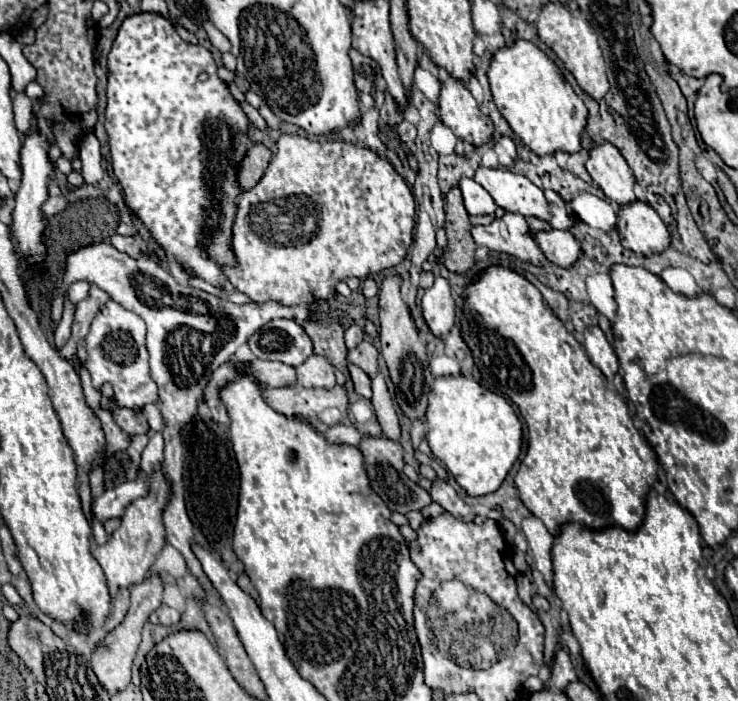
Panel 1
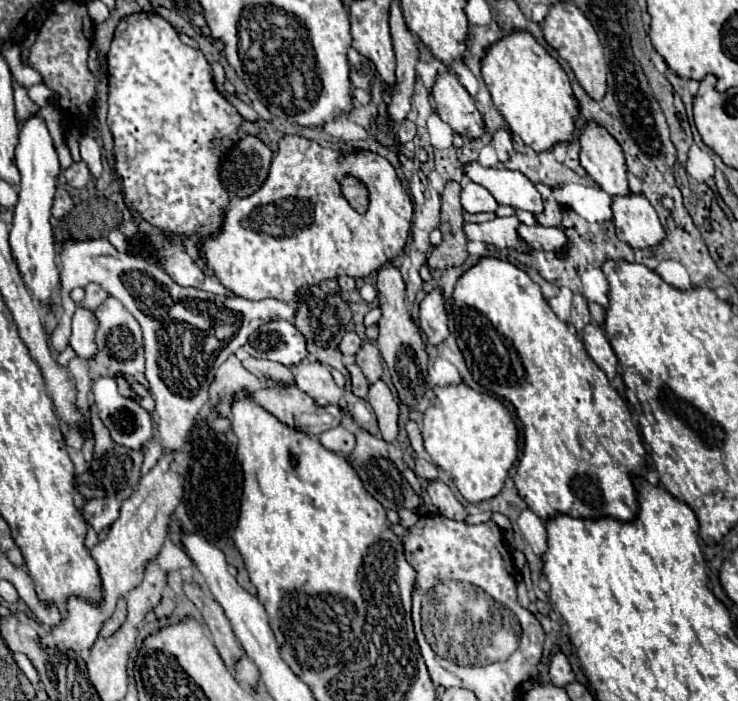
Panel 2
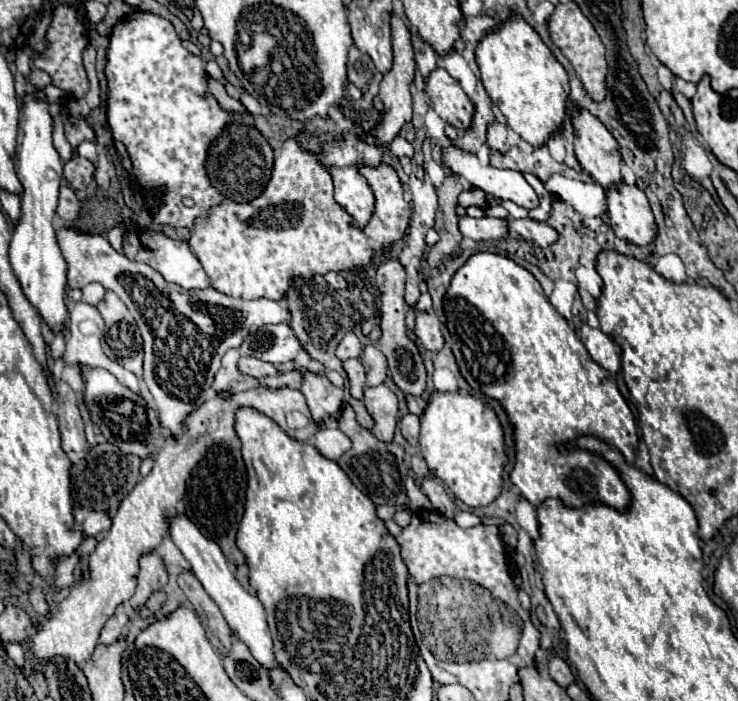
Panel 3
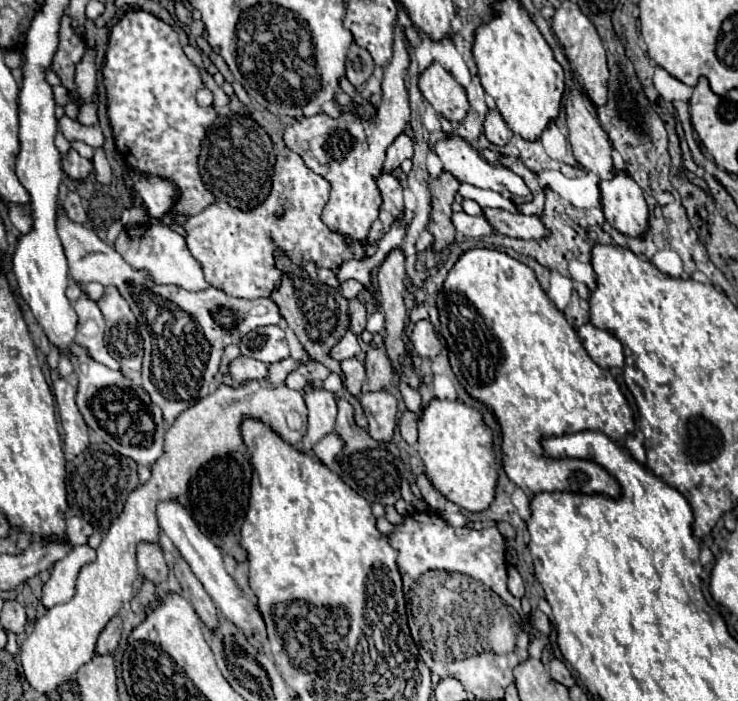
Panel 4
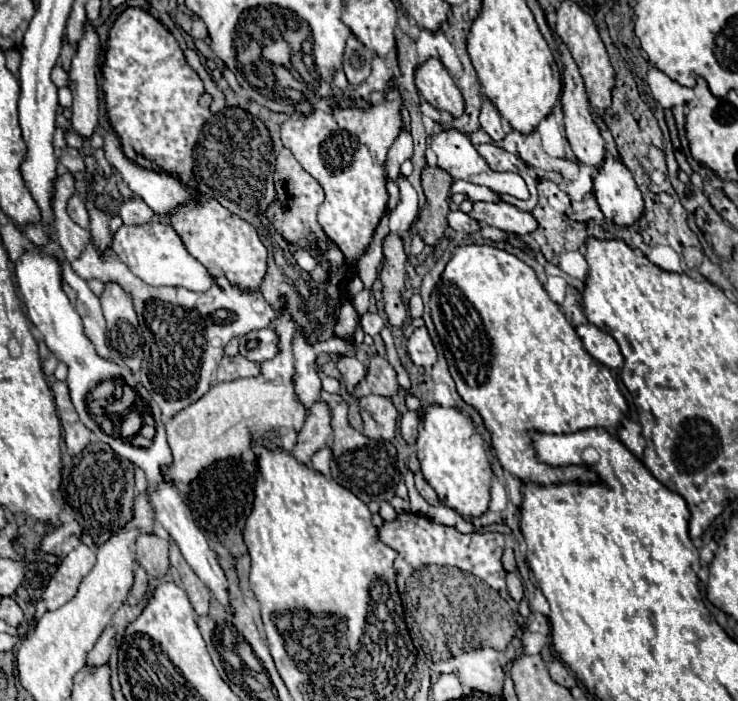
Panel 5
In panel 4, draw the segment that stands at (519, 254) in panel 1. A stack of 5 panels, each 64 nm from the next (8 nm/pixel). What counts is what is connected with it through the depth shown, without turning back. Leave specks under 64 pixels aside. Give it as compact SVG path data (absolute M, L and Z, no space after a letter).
M458 212L452 216L452 222L456 226L456 230L466 236L466 238L480 238L480 236L488 236L488 234L496 234L494 226L490 226L490 222L486 222L486 218L474 218L468 216L466 212Z

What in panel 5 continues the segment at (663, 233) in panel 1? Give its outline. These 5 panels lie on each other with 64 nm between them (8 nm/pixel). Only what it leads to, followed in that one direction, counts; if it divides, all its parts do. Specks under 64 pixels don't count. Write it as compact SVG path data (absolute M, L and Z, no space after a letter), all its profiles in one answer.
M606 154L602 168L594 176L594 194L600 210L618 226L632 226L642 218L644 200L630 170Z

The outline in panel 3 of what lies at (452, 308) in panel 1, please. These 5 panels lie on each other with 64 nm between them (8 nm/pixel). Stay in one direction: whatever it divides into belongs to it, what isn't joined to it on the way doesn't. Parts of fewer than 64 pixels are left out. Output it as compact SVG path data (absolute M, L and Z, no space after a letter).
M434 310L428 312L418 312L416 316L416 328L414 334L418 338L418 344L426 350L438 352L444 346L444 336L442 336L442 324Z

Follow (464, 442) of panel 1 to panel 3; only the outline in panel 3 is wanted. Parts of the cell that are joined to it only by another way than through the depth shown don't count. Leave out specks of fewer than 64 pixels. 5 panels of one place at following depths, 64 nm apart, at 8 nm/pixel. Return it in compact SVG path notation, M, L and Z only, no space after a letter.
M432 392L432 400L426 406L424 414L420 416L420 450L426 464L436 472L450 492L460 498L470 508L490 504L502 490L502 472L508 462L506 444L504 444L504 430L494 412L494 408L478 396L462 394L462 392Z

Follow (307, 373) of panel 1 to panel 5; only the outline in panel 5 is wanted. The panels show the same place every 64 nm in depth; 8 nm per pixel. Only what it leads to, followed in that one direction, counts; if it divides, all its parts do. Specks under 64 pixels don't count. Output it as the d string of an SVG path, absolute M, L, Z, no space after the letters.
M316 400L314 406L310 406L310 410L308 410L306 424L304 424L302 432L298 434L298 442L292 452L300 462L310 464L312 454L332 440L330 420L332 420L330 406L326 406L326 402L322 402L322 400Z

